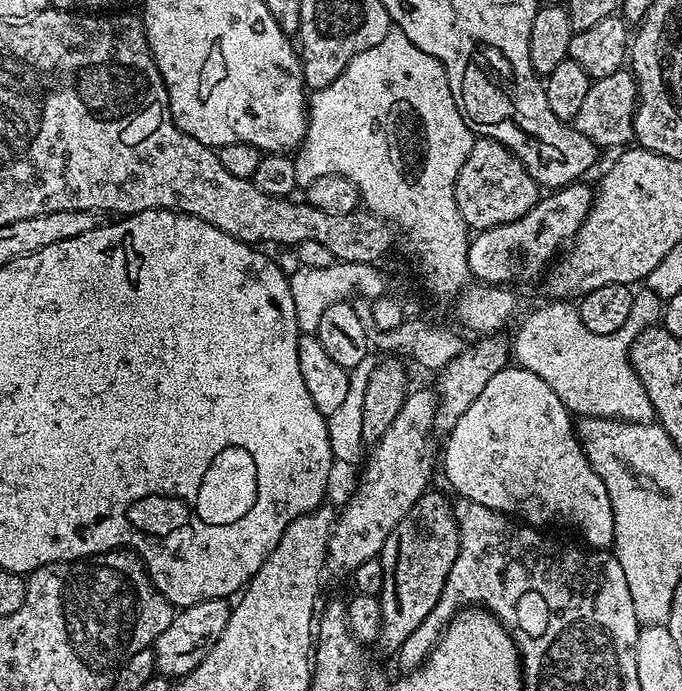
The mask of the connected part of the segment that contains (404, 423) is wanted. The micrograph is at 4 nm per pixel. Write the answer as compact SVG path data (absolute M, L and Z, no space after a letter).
M430 387L420 388L409 391L408 398L402 410L398 412L398 418L386 430L386 434L380 439L380 443L371 449L370 459L367 461L368 469L364 472L364 477L360 480L360 485L356 488L356 493L348 500L348 505L335 517L332 526L332 538L328 549L327 571L336 576L351 577L355 569L366 562L367 559L379 557L381 550L384 549L386 538L410 514L410 510L429 491L430 484L428 479L432 476L432 448L428 443L434 435L434 422L436 407L438 405L437 393Z

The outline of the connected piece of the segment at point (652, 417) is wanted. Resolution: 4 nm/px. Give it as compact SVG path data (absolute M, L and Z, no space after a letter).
M549 299L541 308L536 308L516 328L516 337L510 340L510 352L515 363L521 368L538 374L562 398L569 412L580 418L599 418L601 420L625 420L635 424L651 424L657 419L656 407L642 384L642 378L632 365L632 343L642 331L642 324L636 318L628 320L622 330L614 334L594 334L582 322L580 309L568 300Z

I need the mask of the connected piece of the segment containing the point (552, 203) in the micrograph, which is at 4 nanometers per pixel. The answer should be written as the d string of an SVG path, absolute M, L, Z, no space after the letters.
M573 182L566 188L541 195L522 218L497 228L477 231L468 246L471 275L489 286L508 286L511 280L532 280L536 275L540 276L579 233L592 210L593 199L593 189L588 189L584 182Z

